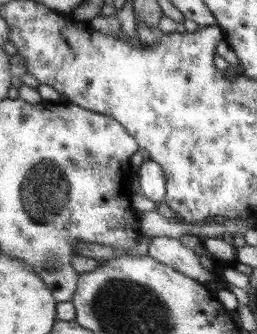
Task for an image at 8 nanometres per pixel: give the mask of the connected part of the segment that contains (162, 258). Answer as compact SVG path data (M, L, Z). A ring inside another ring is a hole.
M154 237L148 241L149 253L164 265L173 267L176 271L199 281L213 283L214 275L206 269L199 260L199 255L194 250L188 249L180 243L179 239L168 237Z

